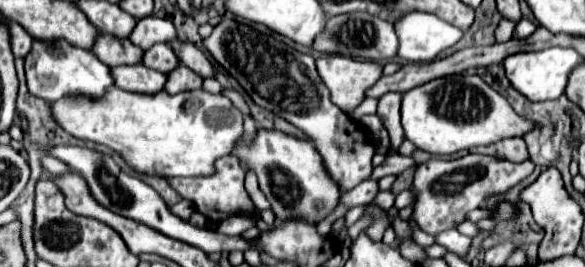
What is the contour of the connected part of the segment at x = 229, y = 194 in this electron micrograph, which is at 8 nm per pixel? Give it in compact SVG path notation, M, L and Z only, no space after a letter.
M225 155L219 157L215 161L215 173L205 175L205 177L165 177L167 183L187 201L191 201L195 205L195 209L203 215L209 215L211 211L223 211L225 215L239 215L239 213L249 213L249 211L257 211L251 197L247 195L245 187L243 187L243 177L245 171L241 169L241 163L237 157L233 155Z

